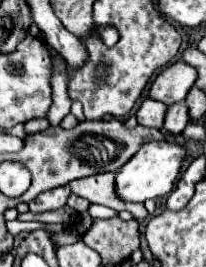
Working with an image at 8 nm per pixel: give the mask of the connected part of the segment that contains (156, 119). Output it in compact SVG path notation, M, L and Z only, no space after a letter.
M145 99L137 111L137 121L139 121L139 125L145 125L145 127L163 129L165 113L167 113L167 105L163 105L155 99Z

